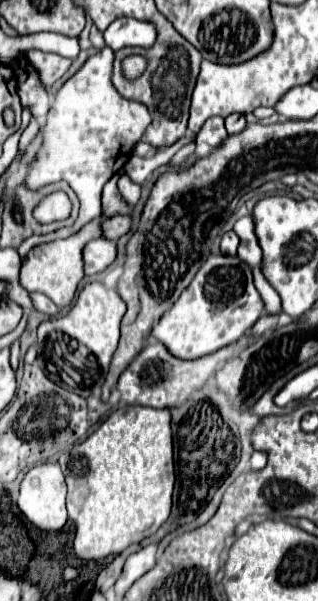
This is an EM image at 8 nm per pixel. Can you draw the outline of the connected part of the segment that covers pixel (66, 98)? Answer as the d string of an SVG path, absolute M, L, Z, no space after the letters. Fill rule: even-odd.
M105 46L97 54L89 56L87 62L55 94L55 104L51 106L47 122L39 132L41 146L29 164L29 172L23 184L29 190L39 190L45 184L65 180L73 188L73 192L79 194L81 210L77 224L73 224L71 228L61 228L45 236L31 236L23 240L21 246L17 248L22 259L33 246L39 246L43 242L53 242L57 238L67 238L79 232L81 226L85 226L87 222L101 216L103 186L115 172L119 172L125 166L135 144L141 140L143 130L151 124L149 110L143 104L127 100L121 94L117 94L117 90L109 82L111 68L113 68L113 50Z

